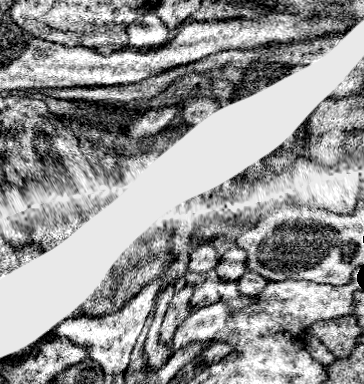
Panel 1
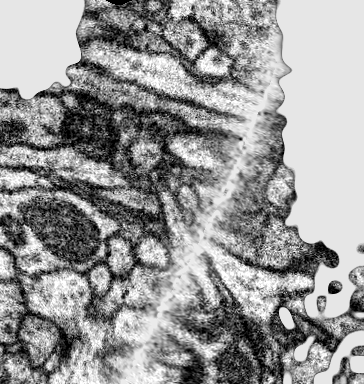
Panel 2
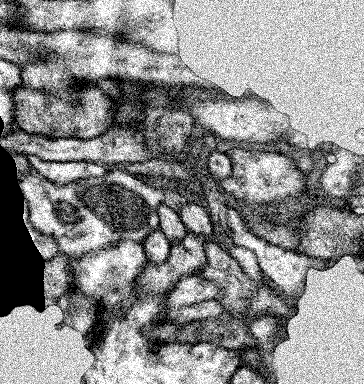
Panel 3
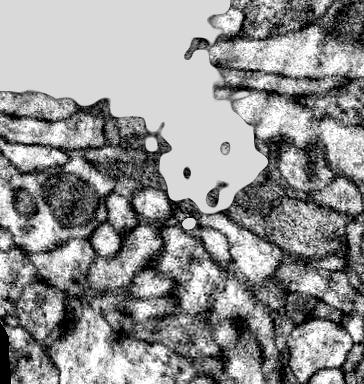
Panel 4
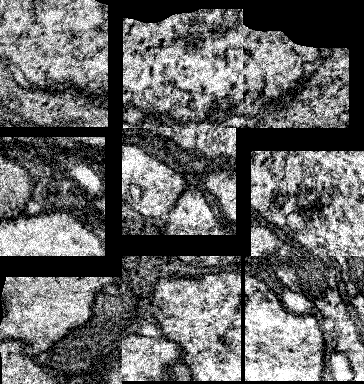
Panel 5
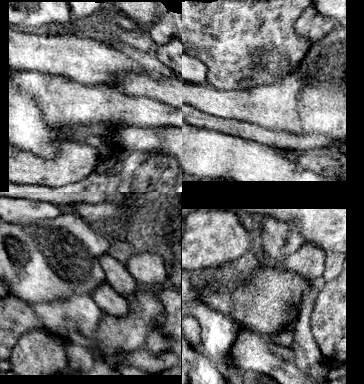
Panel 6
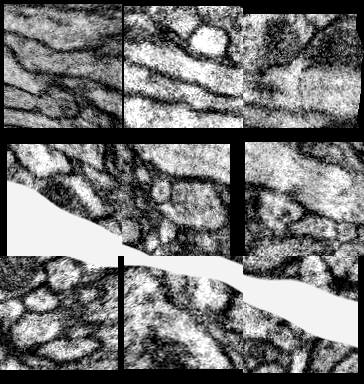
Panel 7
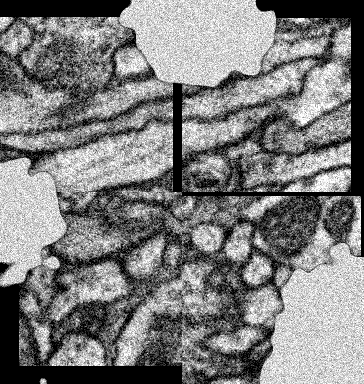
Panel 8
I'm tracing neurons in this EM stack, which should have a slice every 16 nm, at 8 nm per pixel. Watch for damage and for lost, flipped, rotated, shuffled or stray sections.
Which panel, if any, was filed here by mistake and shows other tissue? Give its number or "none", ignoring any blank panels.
5

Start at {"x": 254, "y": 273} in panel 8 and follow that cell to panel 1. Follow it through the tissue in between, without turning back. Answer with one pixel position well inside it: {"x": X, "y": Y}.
{"x": 250, "y": 283}

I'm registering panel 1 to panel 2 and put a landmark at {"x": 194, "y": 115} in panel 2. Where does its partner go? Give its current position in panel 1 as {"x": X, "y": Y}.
{"x": 156, "y": 84}

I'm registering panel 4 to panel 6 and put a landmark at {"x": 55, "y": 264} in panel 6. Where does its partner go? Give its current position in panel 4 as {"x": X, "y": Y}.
{"x": 60, "y": 213}

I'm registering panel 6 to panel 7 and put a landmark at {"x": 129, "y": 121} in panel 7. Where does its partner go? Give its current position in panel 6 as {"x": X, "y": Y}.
{"x": 162, "y": 149}

